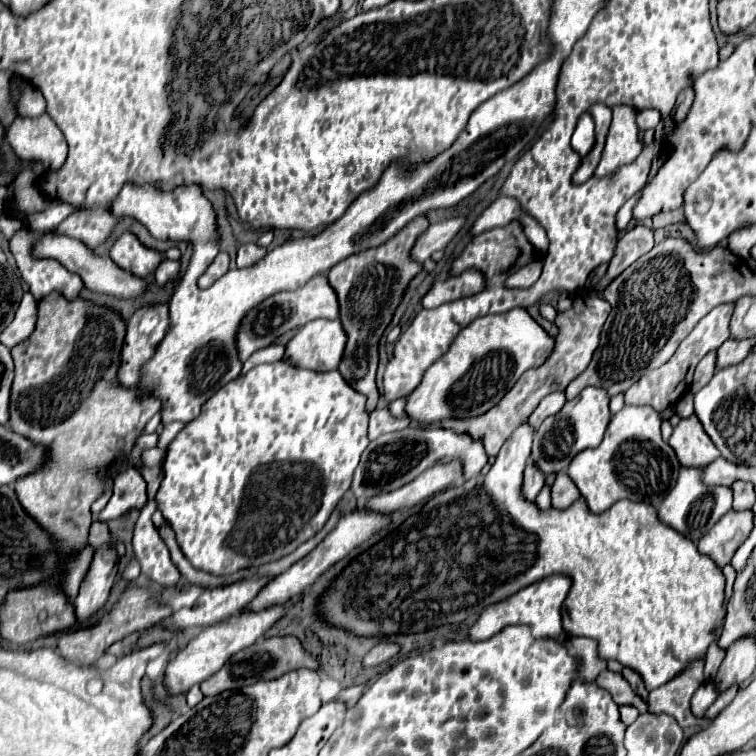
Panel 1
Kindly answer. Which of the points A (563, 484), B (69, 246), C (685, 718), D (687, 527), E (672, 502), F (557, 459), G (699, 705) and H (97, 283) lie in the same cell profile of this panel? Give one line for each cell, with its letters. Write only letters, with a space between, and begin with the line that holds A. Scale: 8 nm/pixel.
A
B H
C
D E
F
G

